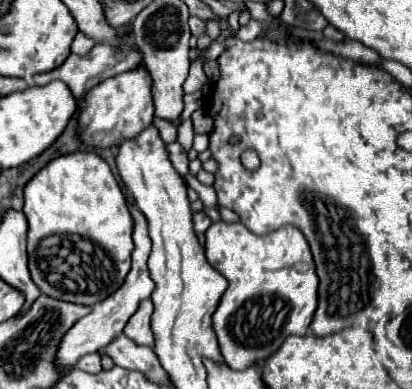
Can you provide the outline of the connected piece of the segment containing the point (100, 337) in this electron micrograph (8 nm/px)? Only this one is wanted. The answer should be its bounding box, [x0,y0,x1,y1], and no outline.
[58,203,154,365]

